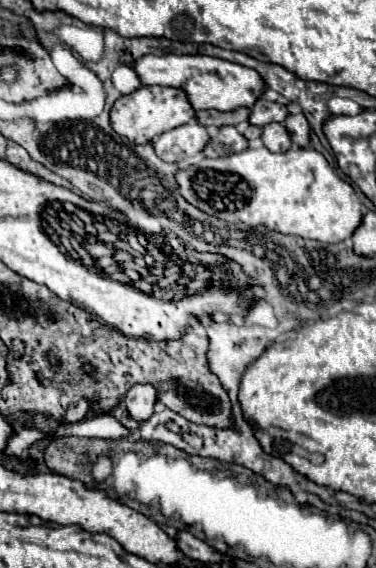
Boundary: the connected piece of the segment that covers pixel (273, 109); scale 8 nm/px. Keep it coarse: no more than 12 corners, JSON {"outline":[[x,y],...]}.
{"outline":[[259,98],[251,106],[249,124],[283,122],[287,108]]}

